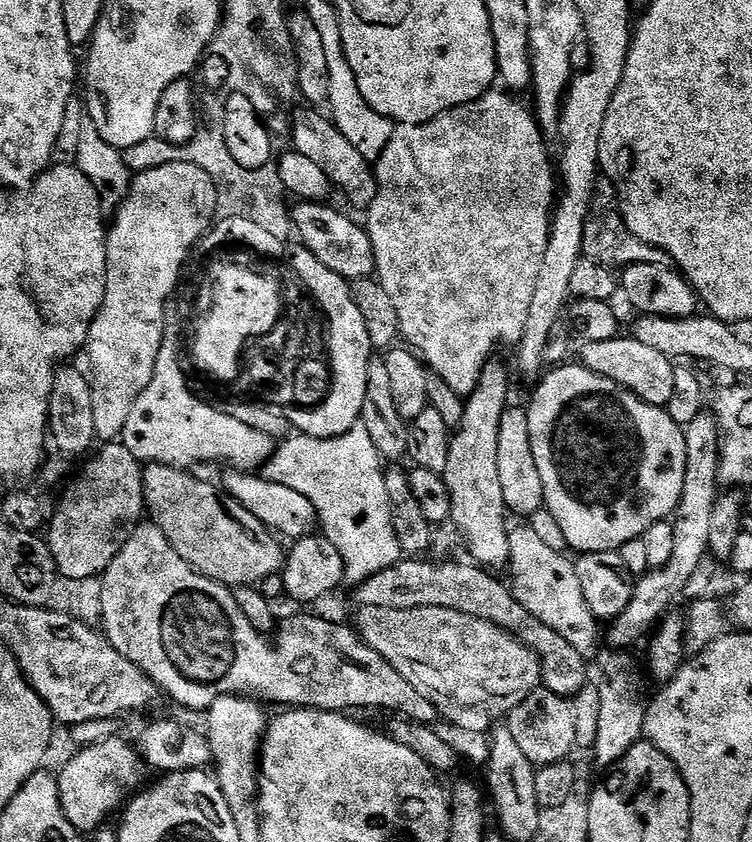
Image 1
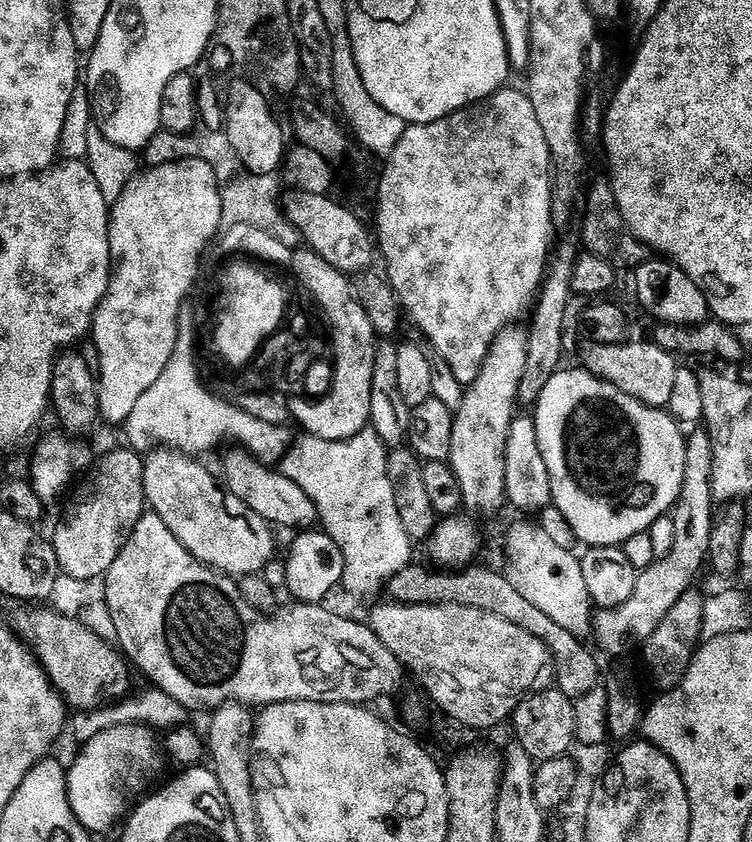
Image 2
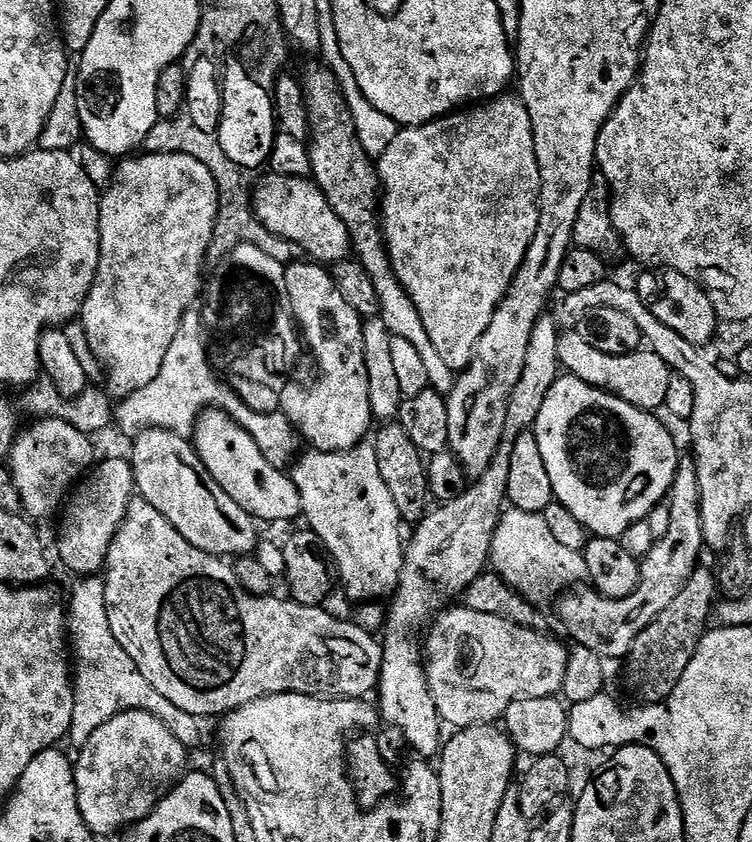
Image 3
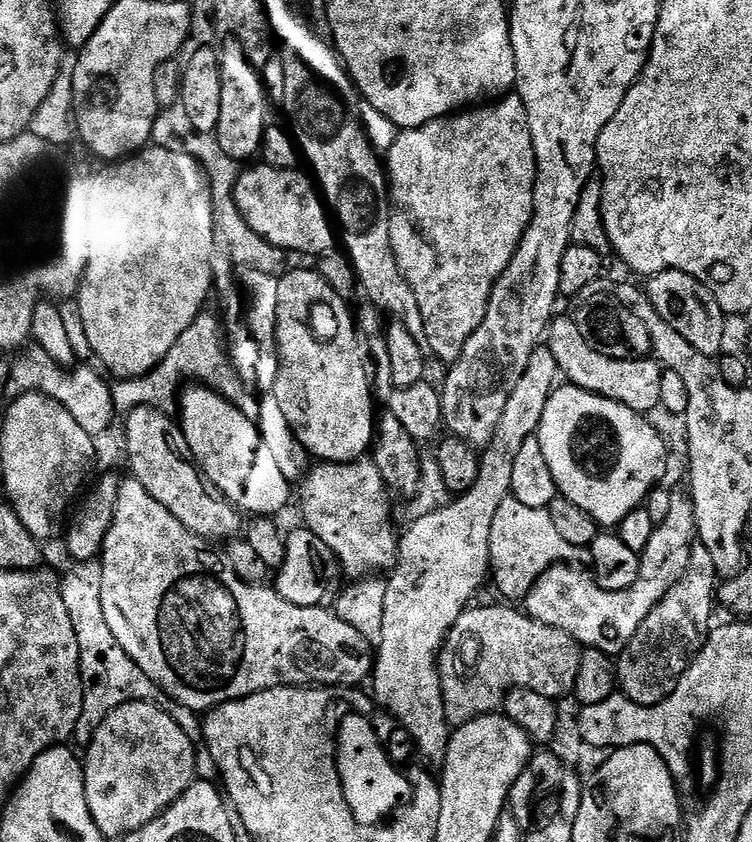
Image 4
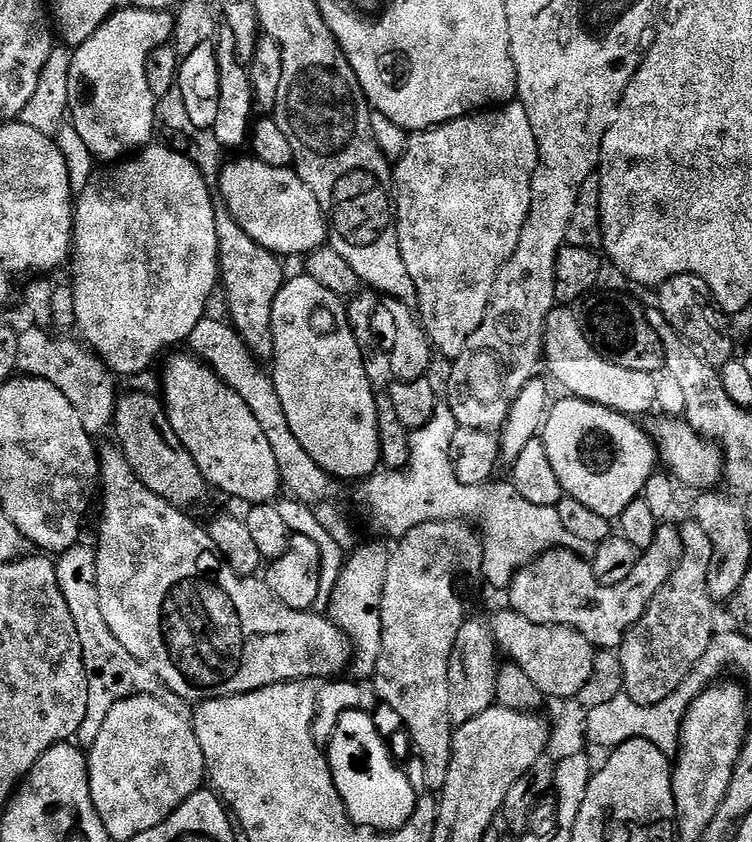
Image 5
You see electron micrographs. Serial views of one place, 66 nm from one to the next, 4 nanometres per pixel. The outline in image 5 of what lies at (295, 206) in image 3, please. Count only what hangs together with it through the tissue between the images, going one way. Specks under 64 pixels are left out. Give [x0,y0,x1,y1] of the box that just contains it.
[218,159,330,258]

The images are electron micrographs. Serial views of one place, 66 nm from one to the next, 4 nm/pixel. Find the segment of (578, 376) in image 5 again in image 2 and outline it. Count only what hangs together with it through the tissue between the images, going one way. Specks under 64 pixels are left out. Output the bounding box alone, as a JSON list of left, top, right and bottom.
[580,343,678,409]

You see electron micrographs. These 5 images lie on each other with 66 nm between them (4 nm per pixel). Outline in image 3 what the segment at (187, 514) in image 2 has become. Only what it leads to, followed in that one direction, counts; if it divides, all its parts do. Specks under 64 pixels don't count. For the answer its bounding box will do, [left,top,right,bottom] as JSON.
[131,428,258,558]

